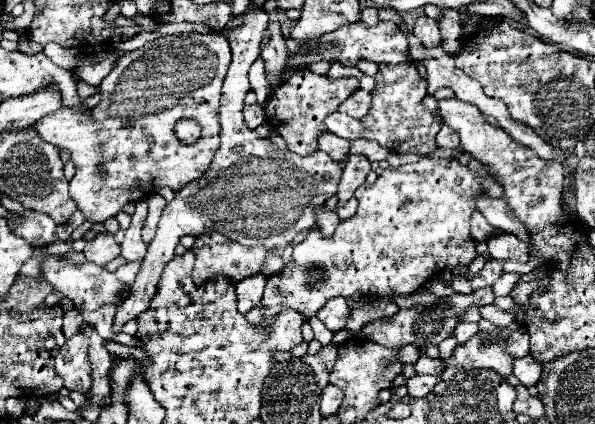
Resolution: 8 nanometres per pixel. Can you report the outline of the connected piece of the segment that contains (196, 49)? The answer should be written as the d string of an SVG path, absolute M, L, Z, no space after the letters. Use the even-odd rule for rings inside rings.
M191 32L160 37L147 42L145 48L129 52L125 54L125 58L120 58L113 72L101 82L101 102L93 108L91 116L73 112L69 108L59 108L59 112L53 112L51 116L45 116L37 124L33 124L43 140L71 152L71 160L75 162L77 172L69 182L69 192L71 198L77 202L77 208L87 216L87 220L105 222L107 218L117 216L119 210L129 202L143 200L163 186L179 192L185 184L205 174L220 147L218 109L224 78L231 60L228 40L222 34ZM181 118L193 118L201 122L201 138L191 146L185 146L175 138L173 126Z

